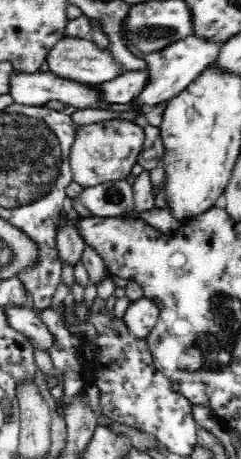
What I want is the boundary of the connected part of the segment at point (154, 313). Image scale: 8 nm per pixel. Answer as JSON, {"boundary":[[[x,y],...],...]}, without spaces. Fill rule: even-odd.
{"boundary":[[[144,296],[130,303],[123,315],[126,326],[136,337],[145,338],[156,325],[160,308],[154,300]]]}

